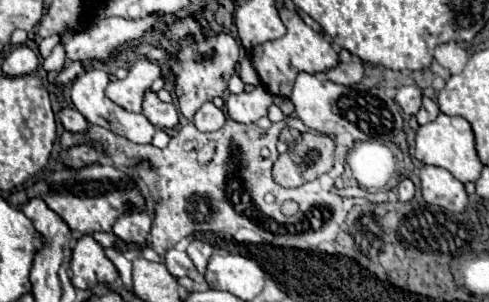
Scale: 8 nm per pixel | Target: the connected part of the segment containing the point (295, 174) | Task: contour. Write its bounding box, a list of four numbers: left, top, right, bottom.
[274,132,334,186]

